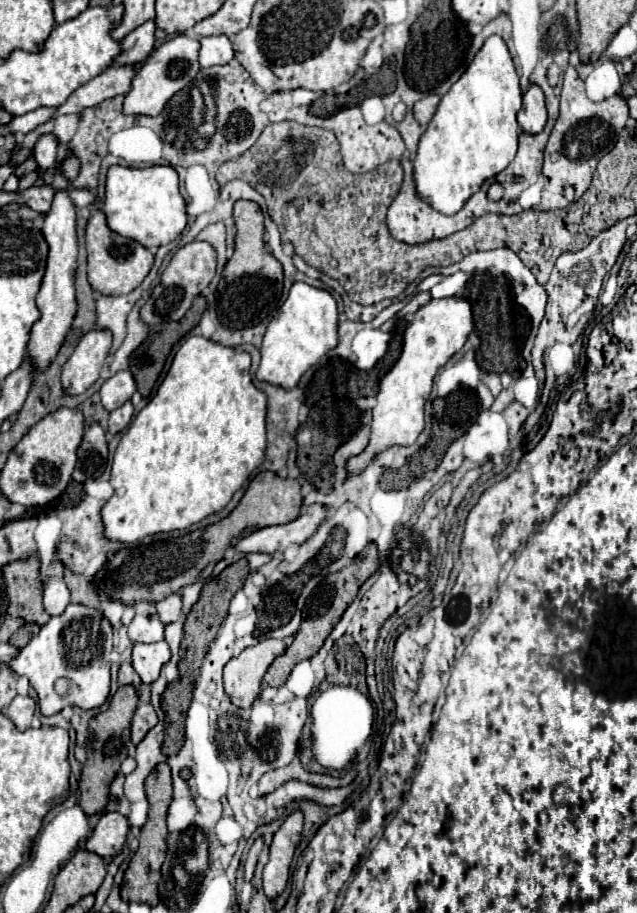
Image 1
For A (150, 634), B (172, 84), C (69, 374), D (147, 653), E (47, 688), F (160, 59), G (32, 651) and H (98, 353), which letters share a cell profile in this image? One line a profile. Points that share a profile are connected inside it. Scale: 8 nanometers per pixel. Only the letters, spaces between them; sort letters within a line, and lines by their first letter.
A
B F
C H
D
E G

